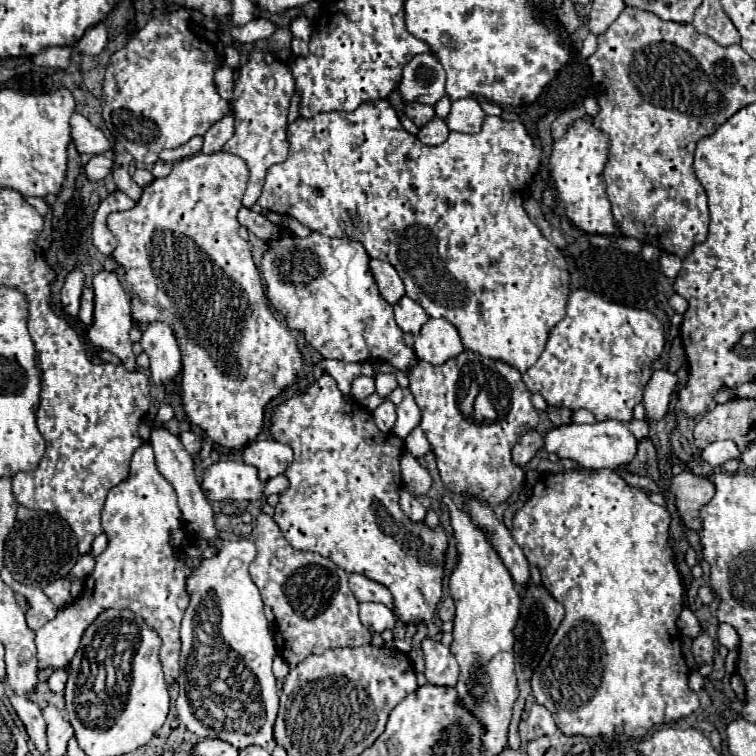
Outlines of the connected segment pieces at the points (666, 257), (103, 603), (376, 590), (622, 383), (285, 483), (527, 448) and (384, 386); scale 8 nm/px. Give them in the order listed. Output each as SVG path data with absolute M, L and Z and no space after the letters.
M662 253L660 257L660 271L670 277L670 279L676 279L678 271L682 267L682 261L676 257L676 255L670 255L670 253Z
M144 443L134 451L130 477L116 485L102 509L102 527L108 535L108 547L96 557L96 569L92 577L84 581L82 595L68 607L60 609L58 615L36 631L38 667L64 669L78 645L84 629L108 607L130 609L156 629L162 637L160 661L164 667L166 683L176 681L180 671L180 621L188 607L188 593L184 587L190 569L180 559L182 549L170 545L170 531L184 527L182 513L176 503L174 487L162 477L156 467L154 451L150 443Z
M360 573L350 575L350 591L354 593L354 597L358 601L378 601L378 603L384 603L386 607L392 609L390 591L384 585L376 583L376 581L360 575Z
M586 289L568 297L566 317L550 331L546 349L524 375L528 391L540 393L548 405L588 409L596 421L634 419L634 407L642 403L644 387L652 377L652 363L664 351L664 327L648 309L610 303Z
M278 475L278 477L274 477L274 479L270 479L270 481L266 483L264 493L268 493L268 495L272 495L272 493L282 493L282 491L286 491L286 487L290 487L290 481L288 481L284 475Z
M536 431L524 433L524 435L518 439L518 443L514 445L514 449L512 449L514 465L524 467L524 465L538 453L540 445L542 445L542 437L540 437Z
M378 373L376 375L376 393L382 399L386 399L392 393L392 389L396 389L396 387L398 387L398 381L392 373Z

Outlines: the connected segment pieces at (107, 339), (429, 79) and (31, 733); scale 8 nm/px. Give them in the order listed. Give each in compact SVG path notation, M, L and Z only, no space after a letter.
M100 271L94 275L94 325L88 329L90 343L96 349L106 349L116 355L122 365L130 371L136 369L136 357L132 353L132 341L128 337L132 329L132 313L130 313L130 299L126 297L118 277L112 271Z
M432 53L414 55L402 69L400 95L406 103L424 103L434 107L440 101L446 85L446 73Z
M10 695L10 705L14 707L14 711L18 713L20 721L26 727L28 737L36 743L38 751L46 753L46 723L42 717L42 709L38 707L36 701L32 701L26 695Z

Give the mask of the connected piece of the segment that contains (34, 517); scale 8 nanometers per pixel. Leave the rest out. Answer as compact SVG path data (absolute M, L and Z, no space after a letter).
M22 505L18 507L16 523L6 539L4 549L4 565L16 581L44 589L52 581L68 577L78 557L80 555L76 547L76 535L60 515L46 511L32 511Z

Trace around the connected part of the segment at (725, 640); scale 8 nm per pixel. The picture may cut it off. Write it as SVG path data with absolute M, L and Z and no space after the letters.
M722 623L722 625L718 627L718 641L720 641L720 645L724 645L726 649L734 651L734 649L738 647L738 633L736 633L736 629L734 629L732 625Z

